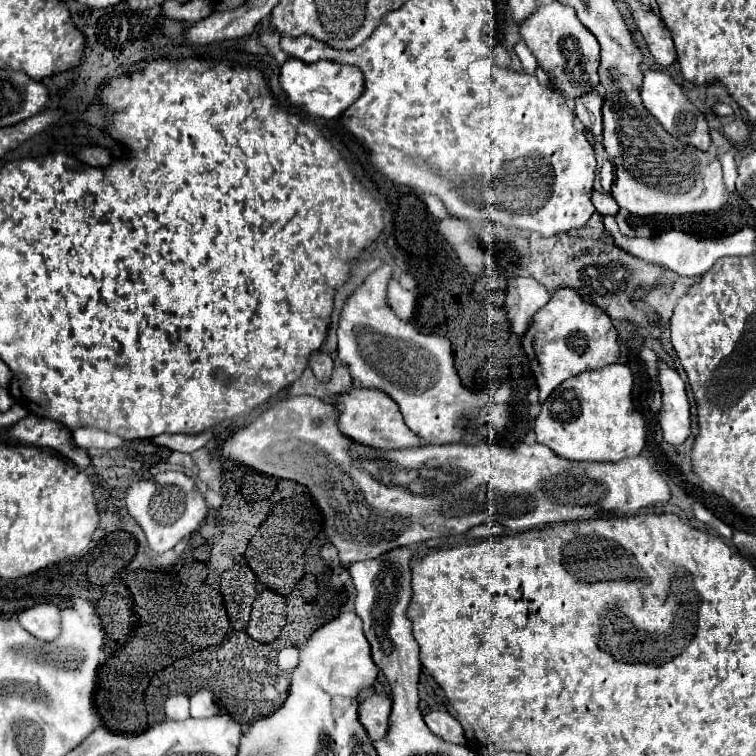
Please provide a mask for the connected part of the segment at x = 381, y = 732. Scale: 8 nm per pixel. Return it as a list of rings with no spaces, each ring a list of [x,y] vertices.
[[[374,695],[360,703],[360,721],[366,727],[372,741],[384,739],[390,729],[390,707],[392,701],[382,695]]]

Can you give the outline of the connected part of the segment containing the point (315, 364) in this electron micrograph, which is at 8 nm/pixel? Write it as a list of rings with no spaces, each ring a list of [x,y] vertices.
[[[314,351],[314,353],[310,355],[310,359],[308,359],[308,367],[314,371],[314,375],[316,375],[320,381],[328,381],[334,363],[332,363],[332,359],[330,359],[328,353],[324,353],[324,351]]]

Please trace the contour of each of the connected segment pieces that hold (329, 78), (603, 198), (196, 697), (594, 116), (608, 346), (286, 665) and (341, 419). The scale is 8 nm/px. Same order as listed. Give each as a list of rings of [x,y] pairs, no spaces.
[[[288,59],[280,73],[280,87],[288,93],[288,103],[304,113],[308,119],[336,119],[362,95],[362,73],[356,67],[338,65],[332,61],[302,63],[300,59]]]
[[[594,189],[590,197],[592,197],[592,203],[600,215],[616,215],[618,213],[618,205],[610,195],[604,195]]]
[[[200,689],[190,697],[190,715],[192,717],[212,717],[218,713],[218,707],[214,703],[214,697],[210,691]]]
[[[592,91],[584,93],[582,97],[576,99],[576,117],[584,125],[584,129],[596,139],[602,141],[602,97]]]
[[[570,287],[552,293],[546,307],[542,307],[542,311],[538,311],[538,315],[534,315],[534,319],[530,321],[530,327],[522,337],[522,345],[536,377],[540,403],[568,377],[616,363],[620,355],[618,333],[610,317],[600,307],[586,303]]]
[[[284,647],[278,653],[278,667],[286,673],[292,671],[298,665],[298,649],[296,647]]]
[[[352,387],[350,391],[336,395],[334,413],[336,413],[336,423],[342,435],[366,447],[380,449],[380,451],[396,451],[396,449],[410,449],[410,447],[426,445],[406,427],[402,413],[398,411],[398,405],[384,391],[368,389],[368,387]]]

